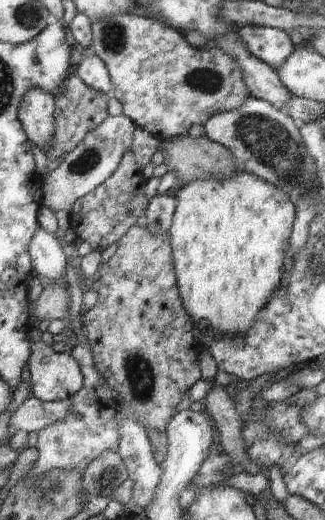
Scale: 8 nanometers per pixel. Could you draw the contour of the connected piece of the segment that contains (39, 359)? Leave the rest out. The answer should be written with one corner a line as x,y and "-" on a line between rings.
34,334
28,371
32,393
43,402
57,402
77,394
84,385
80,365
68,353
56,352
51,342

